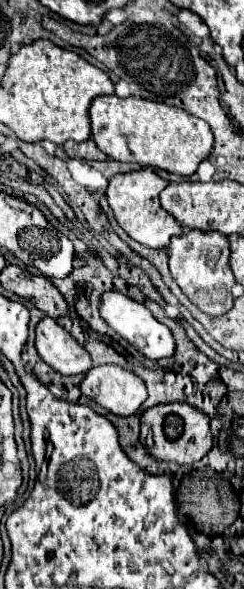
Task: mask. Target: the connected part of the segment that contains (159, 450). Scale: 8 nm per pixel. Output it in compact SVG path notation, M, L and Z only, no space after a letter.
M167 403L145 409L141 413L139 441L155 461L171 461L177 465L191 465L199 461L213 445L213 437L209 433L209 417L187 403Z

